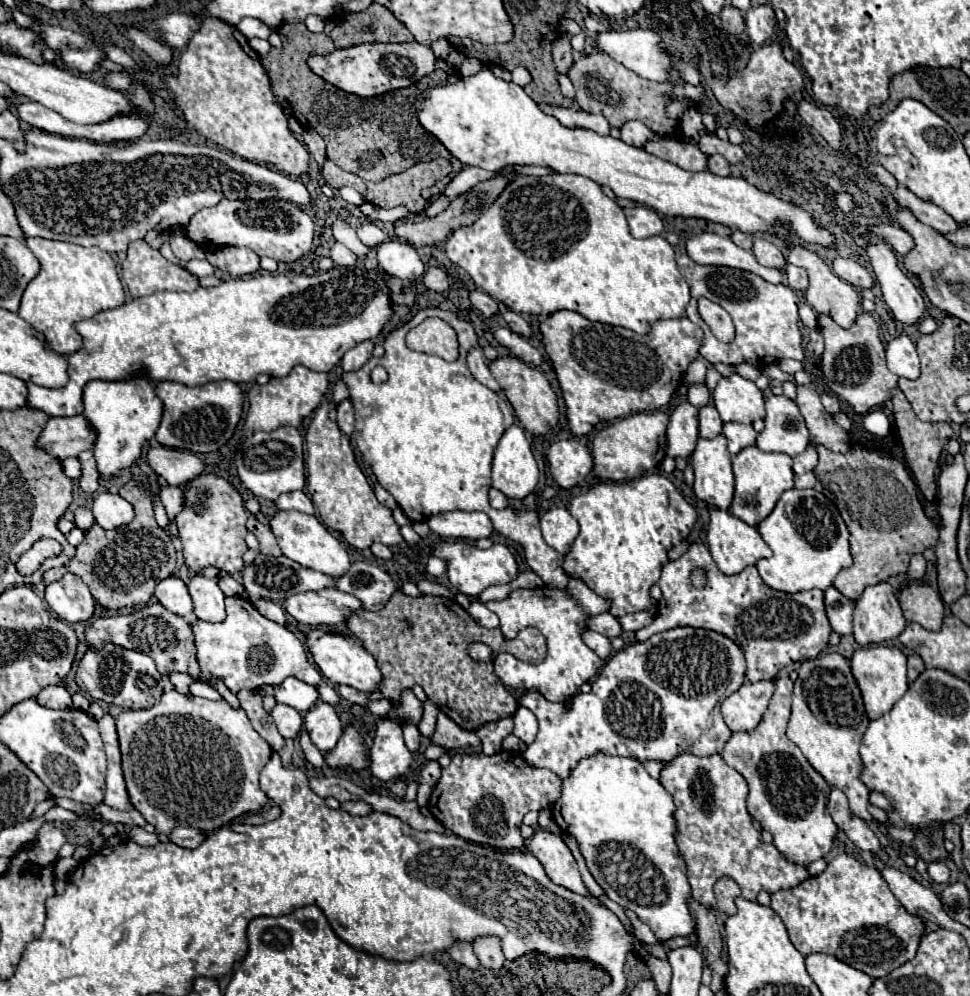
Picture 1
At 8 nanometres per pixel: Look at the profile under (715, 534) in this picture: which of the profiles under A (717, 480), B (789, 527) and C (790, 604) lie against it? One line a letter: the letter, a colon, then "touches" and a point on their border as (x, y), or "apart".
A: touches (719, 509)
B: touches (766, 543)
C: touches (718, 567)

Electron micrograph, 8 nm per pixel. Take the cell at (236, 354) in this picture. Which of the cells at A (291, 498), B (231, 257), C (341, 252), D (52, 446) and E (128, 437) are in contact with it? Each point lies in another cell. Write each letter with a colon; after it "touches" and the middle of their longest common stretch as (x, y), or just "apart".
A: apart
B: touches (243, 276)
C: touches (347, 266)
D: touches (65, 416)
E: touches (111, 381)

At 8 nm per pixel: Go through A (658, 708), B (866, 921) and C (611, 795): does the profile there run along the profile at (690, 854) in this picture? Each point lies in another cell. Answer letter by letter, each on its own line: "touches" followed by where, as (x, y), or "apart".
A: touches (692, 753)
B: touches (790, 887)
C: touches (676, 835)

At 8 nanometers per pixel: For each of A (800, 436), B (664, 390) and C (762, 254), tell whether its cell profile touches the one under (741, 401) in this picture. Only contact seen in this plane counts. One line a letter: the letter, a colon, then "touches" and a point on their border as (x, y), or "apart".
A: touches (765, 408)
B: apart
C: apart

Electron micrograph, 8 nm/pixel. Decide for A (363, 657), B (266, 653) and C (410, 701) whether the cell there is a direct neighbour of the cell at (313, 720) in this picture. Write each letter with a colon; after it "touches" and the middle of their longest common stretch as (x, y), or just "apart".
A: apart
B: apart
C: apart

